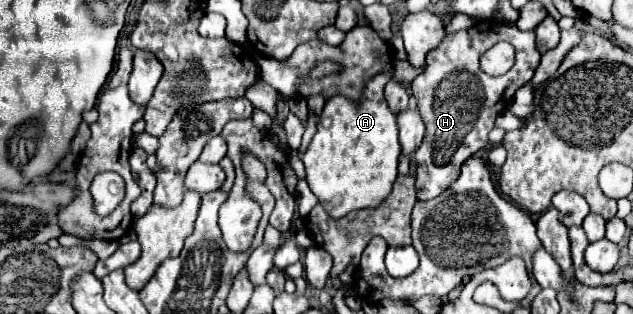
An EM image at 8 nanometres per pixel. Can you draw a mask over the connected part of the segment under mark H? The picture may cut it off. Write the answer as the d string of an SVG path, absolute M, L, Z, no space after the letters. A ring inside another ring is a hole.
M497 19L481 21L465 31L445 35L441 45L427 55L423 73L411 83L417 109L425 123L425 139L415 151L419 199L425 201L441 195L459 177L465 159L489 145L487 135L493 129L493 121L501 109L507 109L507 87L509 97L513 97L515 91L533 77L539 59L541 53L535 47L533 31L519 31L515 25ZM499 41L507 41L515 47L515 65L505 75L491 77L479 69L479 57Z

